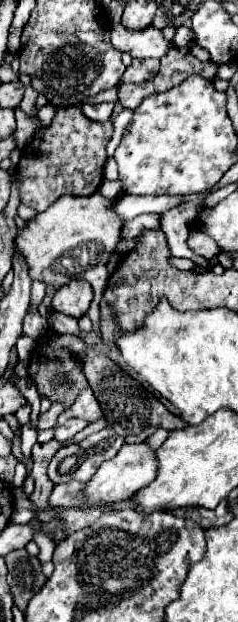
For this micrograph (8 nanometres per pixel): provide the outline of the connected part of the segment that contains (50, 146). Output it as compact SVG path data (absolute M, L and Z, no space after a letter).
M80 107L58 109L50 125L42 125L34 117L36 133L32 141L22 149L18 171L18 193L24 205L44 211L48 203L54 203L60 195L92 195L100 189L104 177L102 169L106 163L106 143L114 133L112 121L92 121Z

